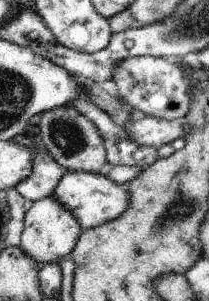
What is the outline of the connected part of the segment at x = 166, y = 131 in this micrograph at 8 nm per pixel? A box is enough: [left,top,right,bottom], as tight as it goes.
[123,116,185,148]

